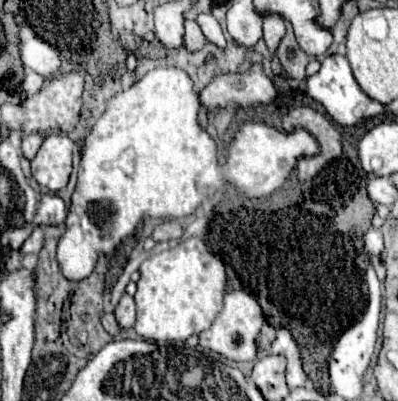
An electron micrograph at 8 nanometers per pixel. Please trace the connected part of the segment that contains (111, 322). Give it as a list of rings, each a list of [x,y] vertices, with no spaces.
[[[104,311],[104,313],[100,315],[100,323],[102,323],[102,327],[104,327],[110,335],[116,335],[116,333],[120,331],[120,327],[118,327],[112,311]]]

